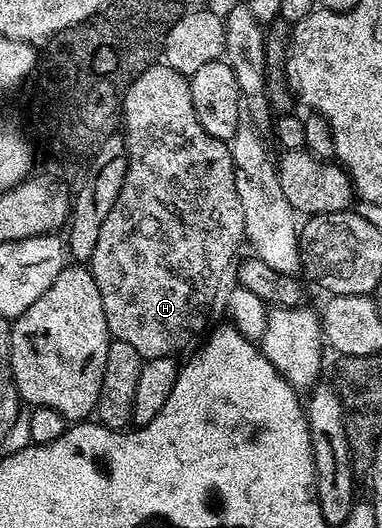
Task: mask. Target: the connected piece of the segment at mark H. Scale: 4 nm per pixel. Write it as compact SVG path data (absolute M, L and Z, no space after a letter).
M155 63L125 96L128 105L123 110L123 135L129 169L119 198L99 229L91 271L95 286L99 286L99 298L103 298L110 337L131 342L146 361L173 356L192 336L206 331L209 307L229 263L230 268L234 263L237 247L245 240L245 219L239 190L235 190L229 144L203 130L191 102L188 79L169 64Z

